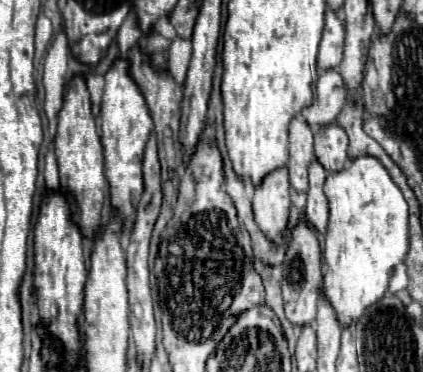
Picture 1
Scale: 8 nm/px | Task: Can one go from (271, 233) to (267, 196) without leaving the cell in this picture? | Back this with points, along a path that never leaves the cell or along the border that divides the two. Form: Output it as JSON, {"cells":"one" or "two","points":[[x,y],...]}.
{"cells":"one","points":[[267,215]]}

